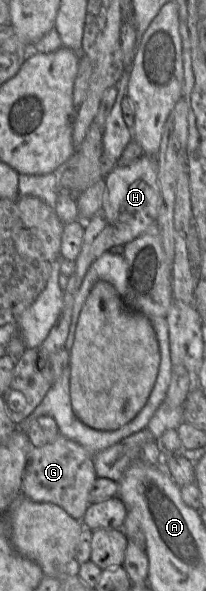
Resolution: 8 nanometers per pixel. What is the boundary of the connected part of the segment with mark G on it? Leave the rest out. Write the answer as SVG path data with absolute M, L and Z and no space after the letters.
M61 434L41 447L32 447L22 479L22 494L37 503L52 503L63 508L72 518L82 521L91 488L97 479L92 455L80 444Z

